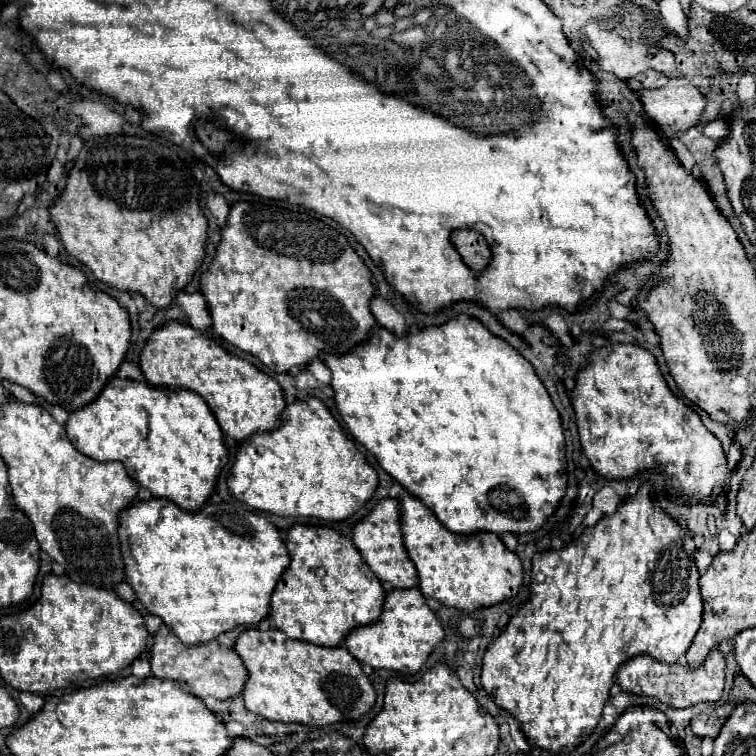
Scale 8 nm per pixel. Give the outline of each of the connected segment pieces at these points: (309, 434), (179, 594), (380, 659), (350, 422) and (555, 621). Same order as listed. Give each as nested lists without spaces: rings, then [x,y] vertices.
[[[303,398],[287,404],[281,428],[255,434],[239,446],[227,484],[237,500],[249,504],[255,510],[271,512],[277,516],[303,516],[327,522],[343,522],[373,498],[379,486],[379,478],[365,456],[357,450],[355,442],[351,442],[341,430],[329,408],[319,398]]]
[[[153,498],[149,502],[133,502],[121,512],[119,524],[121,552],[125,560],[127,582],[135,590],[139,602],[159,616],[183,644],[205,644],[217,640],[219,634],[235,626],[259,626],[271,610],[271,594],[279,576],[289,568],[289,552],[279,530],[259,514],[233,504],[207,502],[197,514],[181,510],[177,504]]]
[[[419,588],[409,590],[393,590],[385,598],[385,608],[381,620],[369,626],[355,628],[345,638],[345,648],[361,662],[371,668],[395,670],[401,674],[417,674],[433,648],[445,638],[445,630],[441,628],[435,614],[429,610],[425,596]]]
[[[461,316],[459,320],[447,322],[443,326],[429,326],[419,332],[409,332],[405,336],[395,336],[385,328],[377,328],[369,340],[359,344],[345,356],[325,356],[325,366],[333,374],[335,402],[341,418],[345,420],[351,436],[363,444],[381,464],[381,468],[391,474],[411,496],[419,498],[451,532],[473,534],[473,532],[493,532],[503,534],[529,534],[543,528],[549,516],[559,508],[561,498],[567,488],[567,460],[565,460],[565,436],[561,428],[561,416],[553,406],[543,382],[535,374],[533,366],[505,340],[493,336],[479,320]]]
[[[647,492],[637,494],[633,498],[627,498],[623,502],[623,506],[613,516],[601,518],[597,522],[597,526],[593,526],[593,528],[585,528],[583,534],[577,540],[573,540],[569,546],[565,546],[563,550],[547,550],[547,552],[533,556],[533,572],[531,572],[531,576],[533,576],[531,592],[533,594],[531,594],[531,600],[517,612],[517,616],[511,618],[505,632],[501,632],[501,636],[489,644],[489,648],[483,656],[483,672],[481,672],[481,684],[483,684],[485,692],[493,698],[493,702],[499,708],[503,708],[515,720],[521,722],[521,732],[525,734],[525,738],[531,746],[537,746],[537,748],[543,748],[549,752],[559,752],[561,748],[573,750],[581,742],[583,736],[587,736],[589,732],[593,732],[597,728],[597,724],[601,720],[601,710],[610,698],[613,676],[625,660],[639,656],[639,654],[649,654],[663,664],[675,664],[689,650],[689,644],[693,642],[693,636],[697,634],[697,630],[701,626],[701,612],[703,612],[703,608],[701,608],[703,600],[699,594],[699,574],[697,574],[693,556],[695,556],[695,542],[693,542],[693,536],[689,534],[689,530],[679,526],[675,520],[671,520],[659,508],[659,502],[655,498],[651,498]]]

